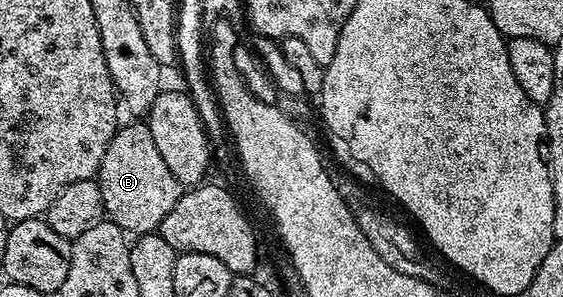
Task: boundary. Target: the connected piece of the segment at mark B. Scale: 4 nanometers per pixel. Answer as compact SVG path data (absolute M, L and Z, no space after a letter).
M124 123L109 142L97 179L106 219L124 233L146 234L156 231L165 214L173 210L181 195L181 185L173 170L165 166L165 158L161 158L146 123L131 123L135 124Z

